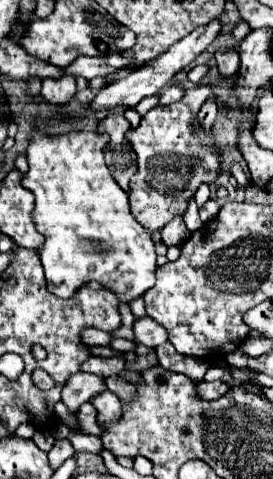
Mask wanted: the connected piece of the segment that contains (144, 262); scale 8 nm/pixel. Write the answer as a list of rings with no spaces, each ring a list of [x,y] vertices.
[[[37,127],[29,131],[29,147],[27,147],[27,161],[29,171],[23,177],[23,187],[27,187],[35,195],[35,209],[33,219],[37,231],[45,237],[45,245],[41,247],[41,263],[45,269],[45,279],[49,291],[57,297],[69,297],[77,287],[97,281],[103,287],[111,289],[119,301],[131,301],[143,295],[155,283],[155,269],[157,269],[157,253],[155,243],[149,231],[133,219],[129,211],[127,193],[115,183],[111,177],[105,159],[103,147],[109,141],[109,135],[97,131],[71,131],[63,135],[45,135],[39,133]]]

